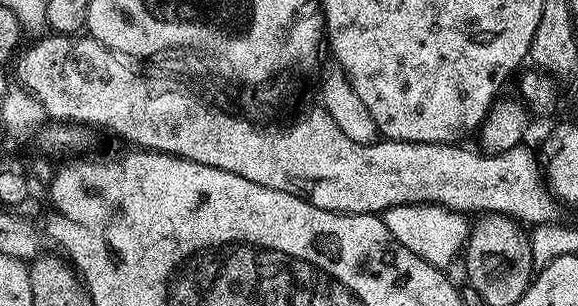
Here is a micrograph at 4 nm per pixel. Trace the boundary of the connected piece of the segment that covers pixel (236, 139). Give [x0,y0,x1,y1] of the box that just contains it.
[16,35,561,227]

